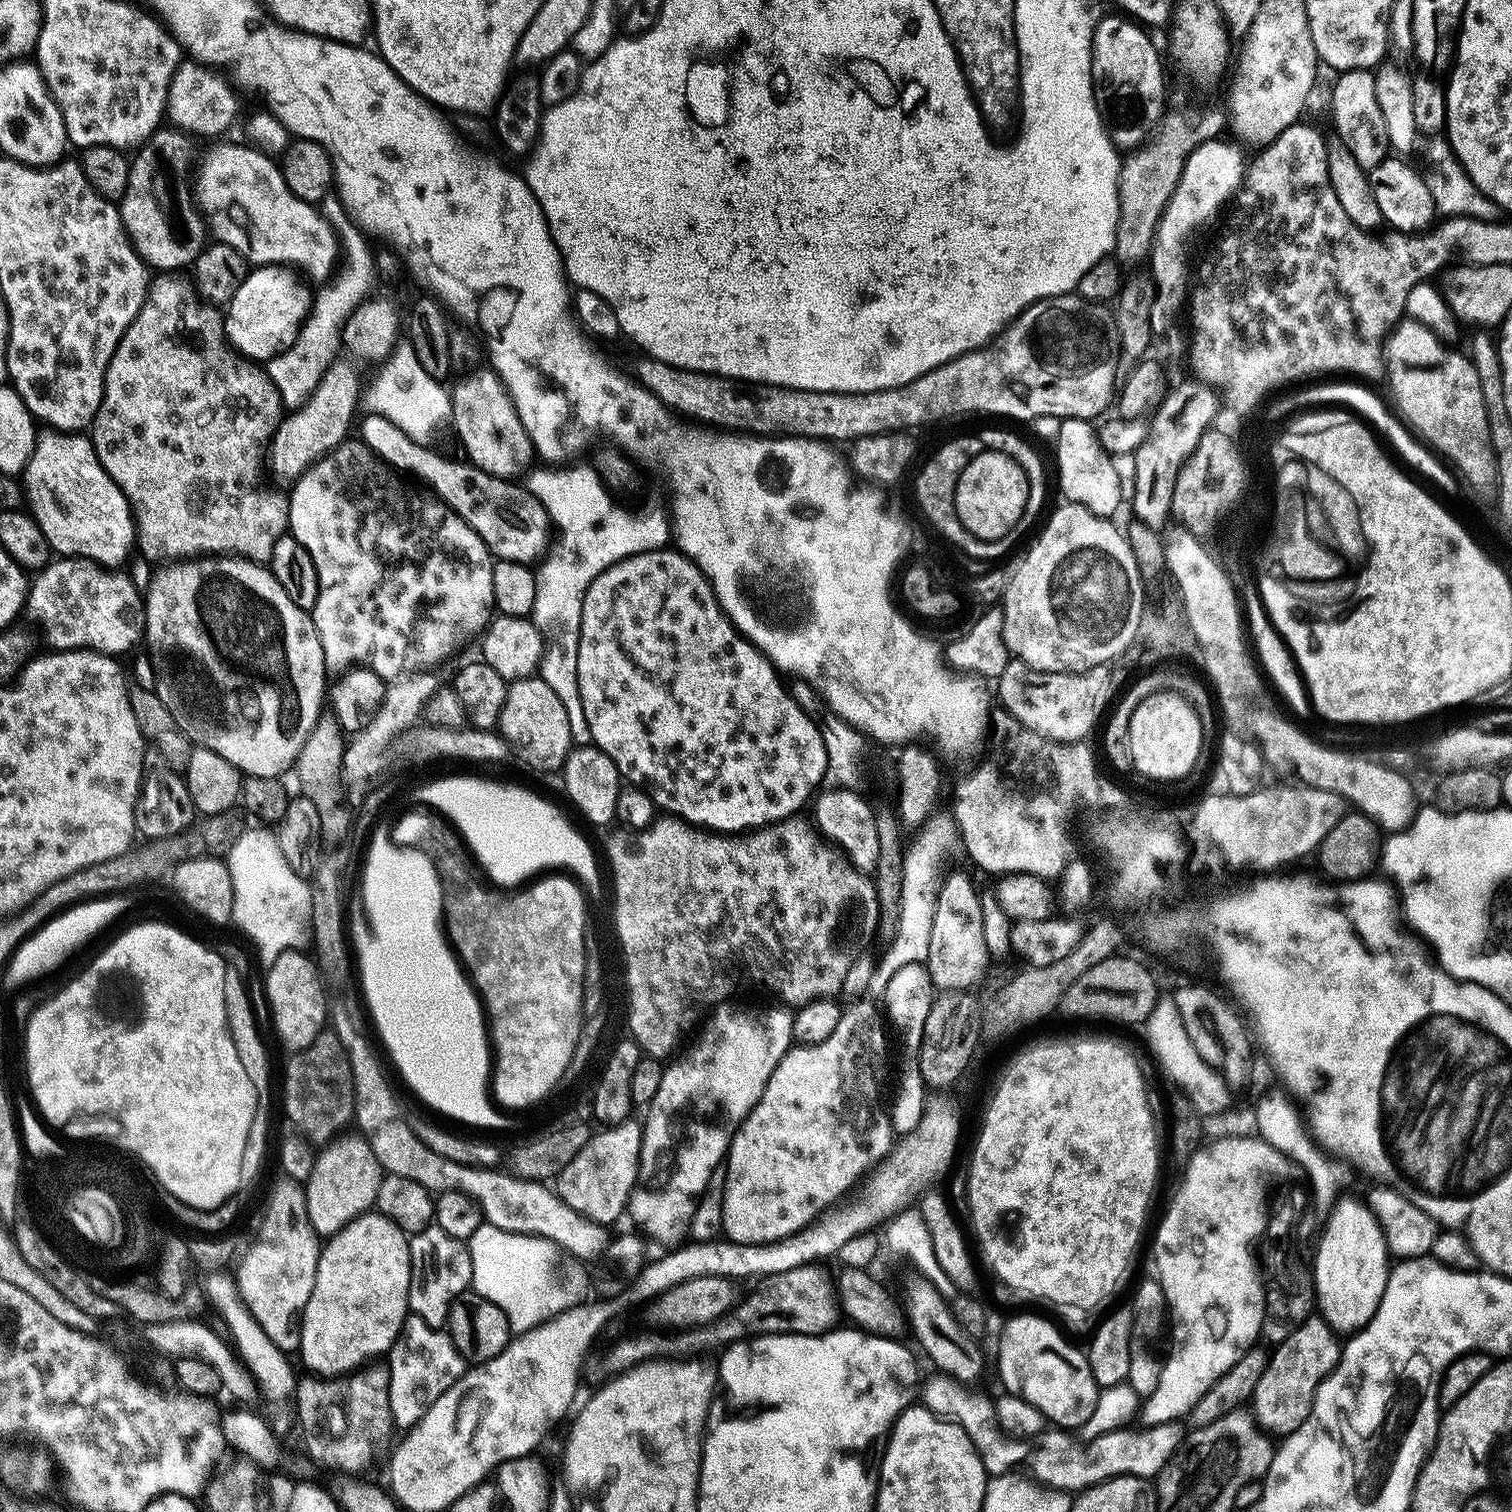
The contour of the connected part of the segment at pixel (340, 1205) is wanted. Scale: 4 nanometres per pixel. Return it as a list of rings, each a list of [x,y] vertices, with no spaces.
[[[360,1134],[341,1135],[319,1149],[320,1157],[313,1159],[312,1173],[304,1184],[303,1204],[308,1207],[308,1217],[317,1235],[329,1236],[344,1228],[354,1218],[375,1205],[382,1169],[374,1150]]]

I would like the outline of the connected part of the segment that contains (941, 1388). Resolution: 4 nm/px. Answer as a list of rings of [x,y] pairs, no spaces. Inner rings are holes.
[[[935,1374],[924,1384],[920,1396],[923,1407],[928,1408],[936,1416],[942,1416],[946,1420],[954,1420],[958,1426],[962,1426],[962,1430],[966,1430],[966,1434],[970,1438],[970,1442],[974,1442],[974,1446],[979,1450],[980,1457],[985,1468],[989,1473],[1000,1474],[1005,1471],[1004,1463],[1008,1460],[1008,1443],[1009,1437],[1002,1434],[1002,1429],[998,1418],[996,1417],[996,1406],[991,1399],[987,1400],[984,1396],[979,1396],[963,1380],[956,1380],[953,1376],[945,1374]]]

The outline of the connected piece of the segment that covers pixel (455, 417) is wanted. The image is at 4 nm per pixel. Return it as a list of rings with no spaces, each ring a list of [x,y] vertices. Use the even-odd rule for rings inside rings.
[[[491,370],[480,371],[473,371],[463,379],[466,381],[451,389],[450,420],[452,416],[452,424],[464,443],[463,455],[475,468],[503,480],[515,481],[520,478],[516,476],[533,467],[534,449],[526,434],[526,426],[522,426],[522,418],[518,418],[514,402],[501,384],[500,377]]]

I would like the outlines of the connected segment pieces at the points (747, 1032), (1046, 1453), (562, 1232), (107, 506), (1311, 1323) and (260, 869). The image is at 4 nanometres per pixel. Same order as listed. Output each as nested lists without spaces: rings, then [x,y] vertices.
[[[728,1002],[719,1005],[707,1017],[700,1041],[681,1060],[673,1059],[673,1064],[665,1067],[662,1086],[658,1094],[654,1094],[651,1104],[647,1105],[648,1121],[643,1121],[640,1137],[638,1180],[648,1188],[640,1186],[633,1191],[626,1212],[629,1217],[632,1215],[633,1222],[641,1229],[636,1228],[649,1241],[652,1239],[668,1244],[666,1246],[676,1246],[685,1239],[683,1236],[692,1228],[692,1215],[696,1213],[698,1197],[705,1191],[703,1188],[707,1186],[712,1171],[719,1164],[721,1167],[737,1128],[762,1098],[762,1090],[766,1090],[766,1082],[770,1082],[770,1074],[774,1074],[780,1059],[793,1047],[791,1011],[776,1006],[773,1012],[765,1014],[764,1024],[760,1024],[754,1013],[739,1012],[730,1005]]]
[[[1180,1422],[1149,1424],[1140,1426],[1137,1432],[1131,1432],[1132,1428],[1125,1426],[1117,1431],[1104,1433],[1085,1444],[1075,1439],[1072,1441],[1068,1437],[1071,1435],[1056,1434],[1060,1436],[1046,1441],[1041,1448],[1036,1448],[1029,1454],[1027,1471],[1049,1488],[1059,1488],[1069,1494],[1079,1494],[1093,1484],[1113,1480],[1116,1476],[1155,1478],[1183,1444],[1186,1428],[1182,1425]]]
[[[446,1157],[436,1160],[436,1164],[428,1164],[428,1160],[424,1160],[424,1168],[428,1168],[428,1172],[420,1176],[422,1186],[426,1186],[436,1194],[442,1192],[470,1194],[482,1206],[485,1221],[498,1226],[498,1230],[527,1236],[542,1236],[554,1242],[569,1257],[580,1262],[605,1255],[610,1243],[609,1229],[603,1224],[578,1214],[578,1210],[570,1210],[570,1206],[566,1206],[566,1202],[562,1202],[559,1194],[547,1183],[524,1180],[507,1171],[491,1172],[493,1169],[488,1166],[459,1164]]]
[[[45,430],[41,431],[36,437],[36,445],[32,451],[32,456],[28,459],[28,465],[24,467],[22,473],[22,496],[28,505],[27,511],[38,522],[38,526],[42,530],[42,534],[46,534],[46,542],[51,546],[53,553],[59,554],[64,558],[85,558],[94,560],[105,566],[120,566],[129,559],[128,551],[133,551],[134,541],[136,539],[136,525],[132,519],[132,509],[128,506],[128,499],[122,494],[122,490],[110,478],[110,474],[106,474],[106,470],[102,466],[102,462],[98,462],[98,454],[94,450],[91,439],[87,435],[80,432],[64,432],[61,430]]]
[[[1312,1314],[1308,1319],[1297,1323],[1285,1340],[1275,1345],[1265,1372],[1258,1380],[1250,1399],[1251,1415],[1269,1437],[1289,1436],[1298,1430],[1298,1426],[1302,1426],[1302,1422],[1306,1422],[1314,1406],[1318,1386],[1336,1369],[1336,1364],[1340,1361],[1342,1344],[1336,1340],[1339,1340],[1337,1333],[1324,1321],[1324,1317]]]
[[[239,837],[226,852],[230,878],[234,882],[234,910],[231,923],[237,924],[260,947],[261,965],[273,964],[284,952],[304,950],[312,939],[312,894],[305,877],[290,870],[290,862],[282,856],[279,839],[242,840]]]

